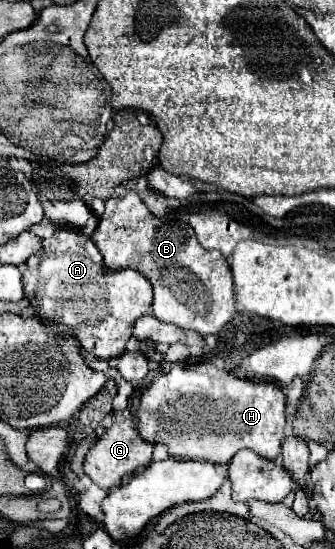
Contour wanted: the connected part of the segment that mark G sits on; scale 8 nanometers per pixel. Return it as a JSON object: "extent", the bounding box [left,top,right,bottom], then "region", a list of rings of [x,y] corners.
{"extent":[84,409,154,489],"region":[[[128,409],[116,411],[112,427],[106,429],[106,433],[88,451],[86,461],[84,461],[84,473],[102,489],[112,489],[122,483],[124,475],[136,473],[142,467],[146,467],[152,461],[152,449],[154,449],[154,443],[144,441],[140,437],[136,429],[136,419],[132,417],[132,413]]]}

